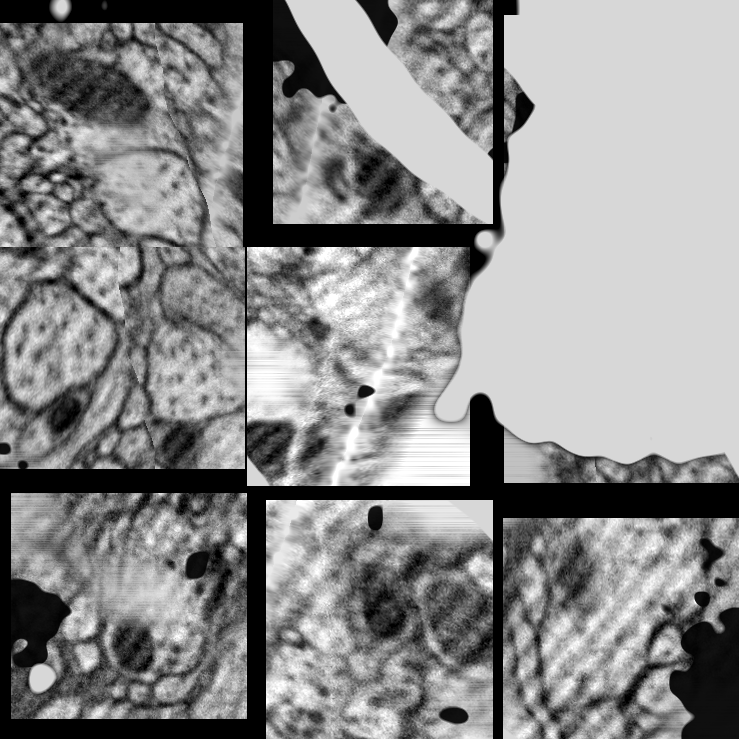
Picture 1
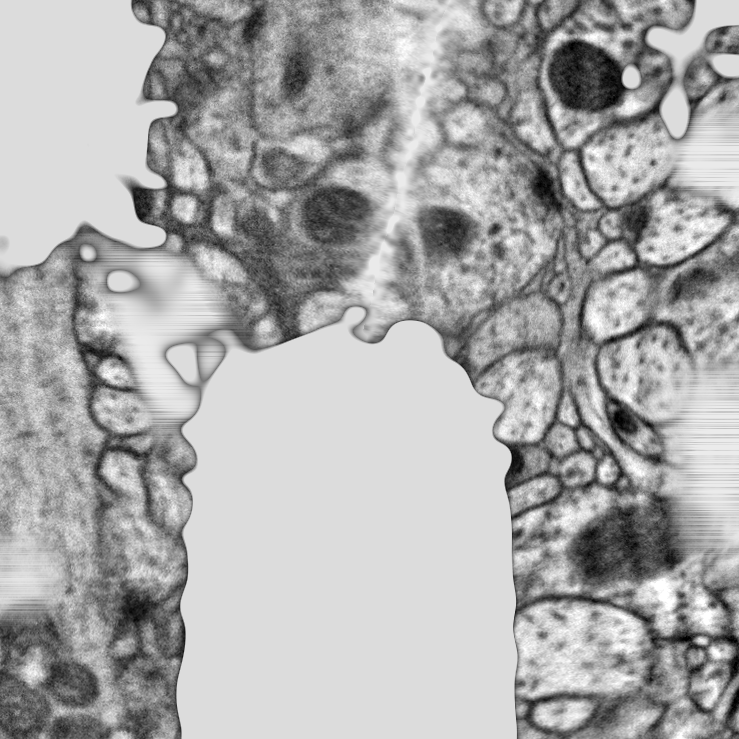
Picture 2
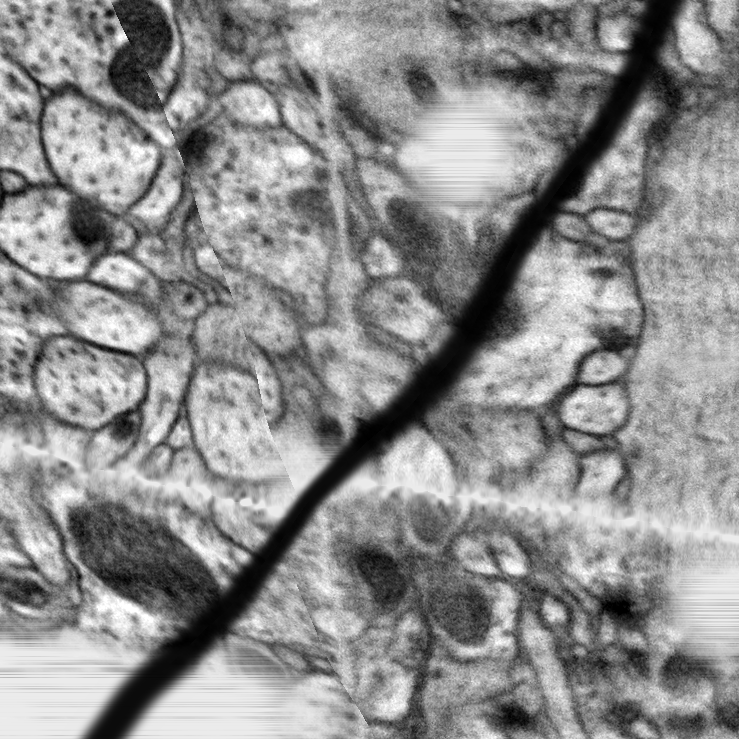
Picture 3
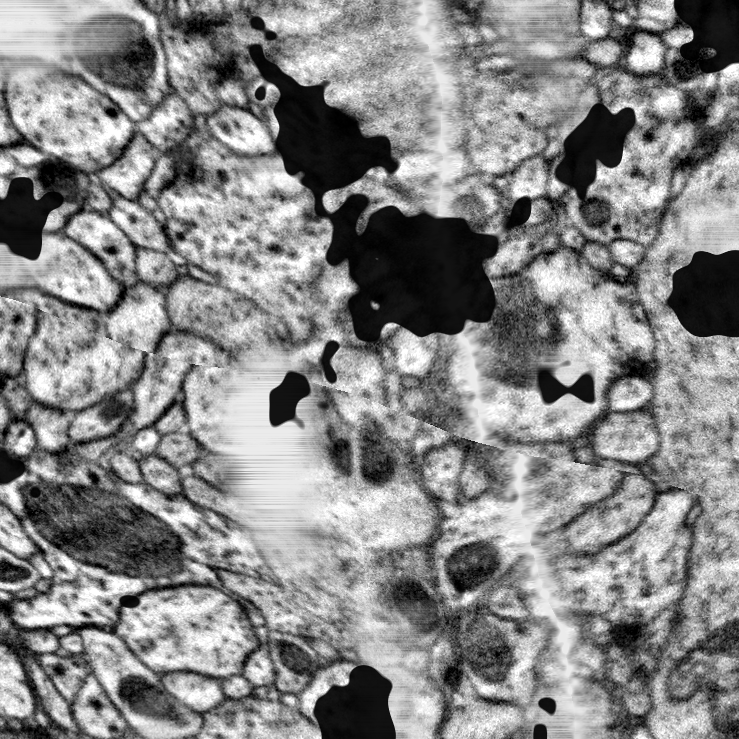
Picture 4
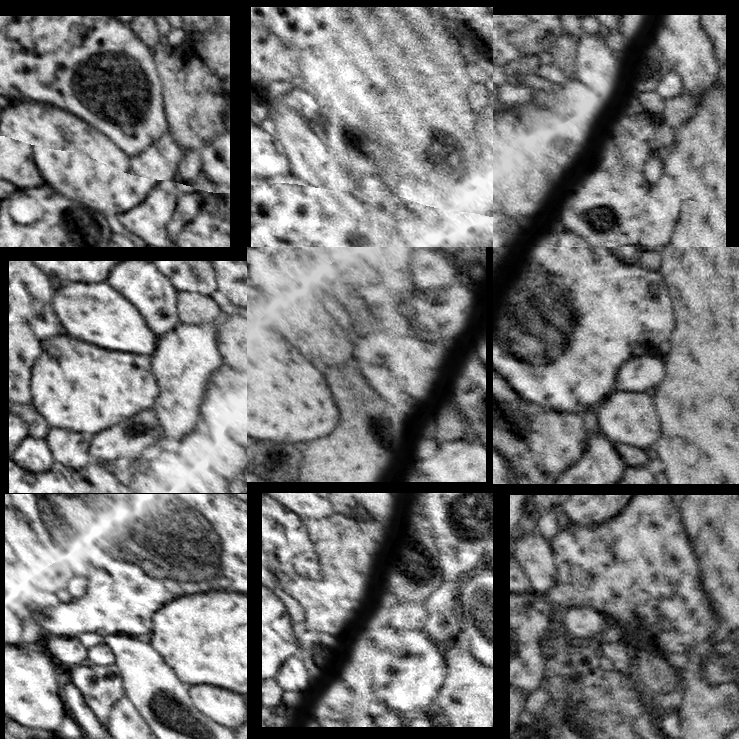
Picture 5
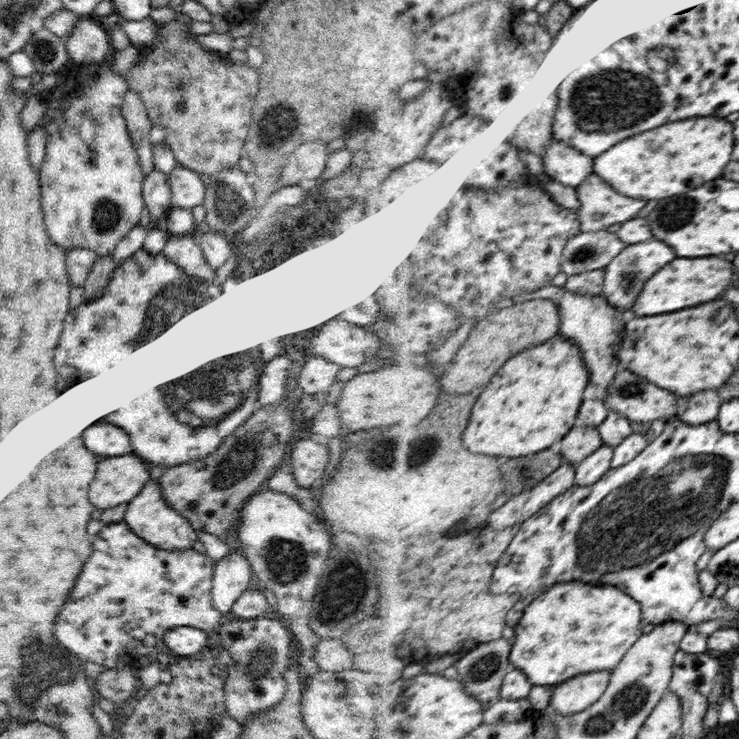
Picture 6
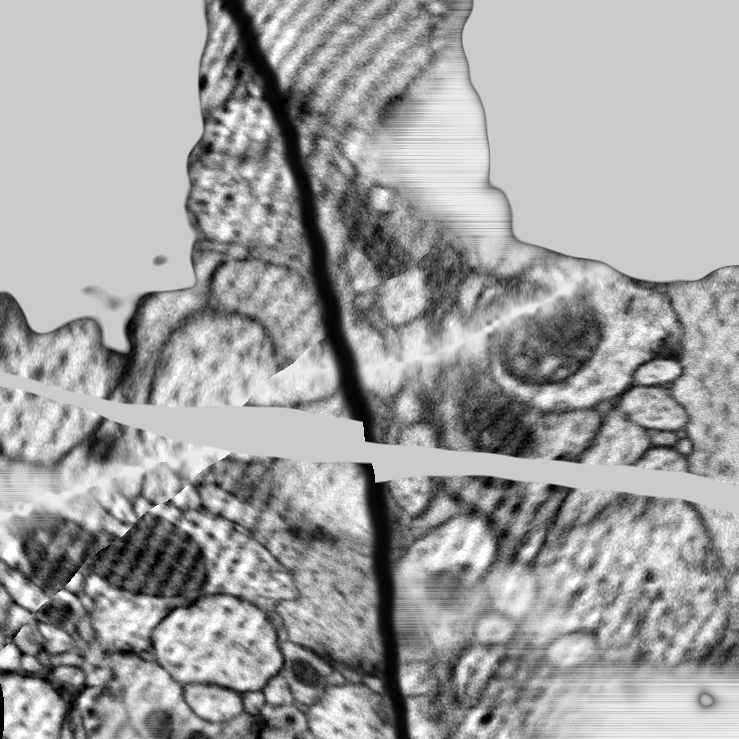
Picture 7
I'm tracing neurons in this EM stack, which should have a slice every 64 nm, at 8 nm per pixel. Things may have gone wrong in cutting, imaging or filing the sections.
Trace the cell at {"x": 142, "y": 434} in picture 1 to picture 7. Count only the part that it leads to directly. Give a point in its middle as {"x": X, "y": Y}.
{"x": 165, "y": 491}

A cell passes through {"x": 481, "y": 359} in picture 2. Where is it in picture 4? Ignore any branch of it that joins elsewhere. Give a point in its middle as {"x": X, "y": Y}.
{"x": 210, "y": 310}

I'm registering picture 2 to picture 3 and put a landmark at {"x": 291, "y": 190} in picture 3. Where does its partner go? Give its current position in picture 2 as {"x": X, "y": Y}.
{"x": 461, "y": 214}

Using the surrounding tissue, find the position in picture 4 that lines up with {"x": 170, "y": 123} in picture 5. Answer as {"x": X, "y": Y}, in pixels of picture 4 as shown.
{"x": 174, "y": 91}

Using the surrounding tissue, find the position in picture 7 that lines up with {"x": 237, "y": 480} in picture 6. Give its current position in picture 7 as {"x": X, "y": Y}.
{"x": 498, "y": 484}

